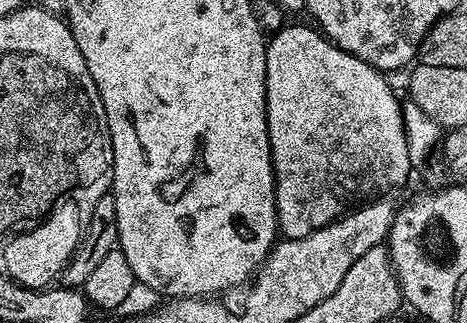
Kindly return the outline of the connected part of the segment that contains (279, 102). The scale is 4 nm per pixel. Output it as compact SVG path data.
M291 25L267 41L267 130L275 172L279 233L284 238L304 237L339 220L348 208L347 201L386 194L391 191L387 189L405 184L407 176L413 173L402 104L383 78L386 76L369 63L338 49L318 28L307 25Z

